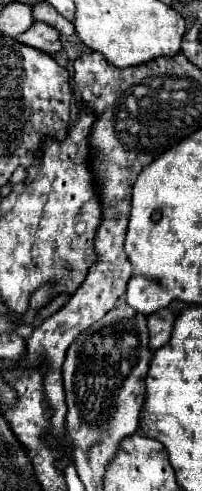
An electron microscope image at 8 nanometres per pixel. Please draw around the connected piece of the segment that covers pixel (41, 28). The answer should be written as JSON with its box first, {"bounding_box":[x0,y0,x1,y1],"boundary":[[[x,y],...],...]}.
{"bounding_box":[17,22,63,54],"boundary":[[[35,22],[27,32],[19,34],[17,40],[23,44],[29,44],[33,48],[39,48],[41,52],[47,52],[47,54],[55,54],[63,48],[59,34],[43,22]]]}

